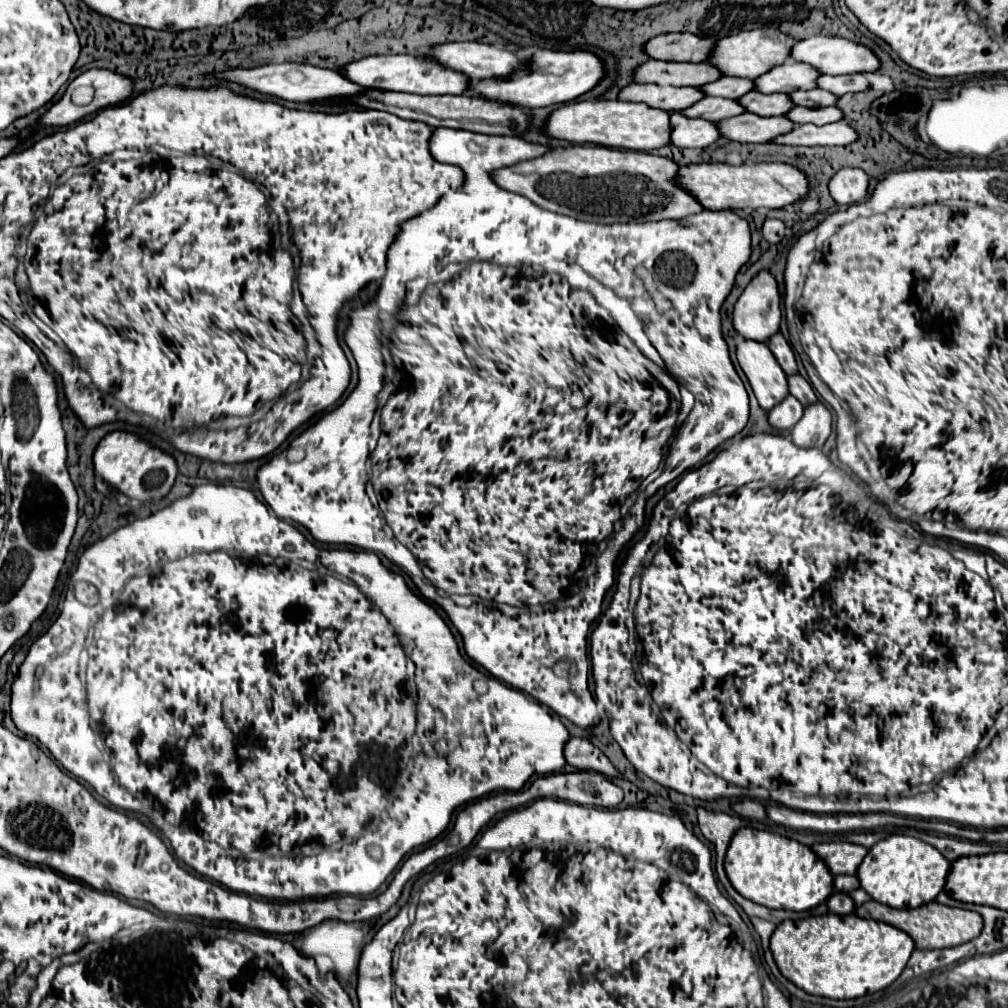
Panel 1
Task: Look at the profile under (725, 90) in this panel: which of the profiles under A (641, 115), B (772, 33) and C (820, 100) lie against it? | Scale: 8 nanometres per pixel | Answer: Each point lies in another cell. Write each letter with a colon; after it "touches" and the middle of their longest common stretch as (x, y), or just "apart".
A: apart
B: touches (739, 76)
C: apart

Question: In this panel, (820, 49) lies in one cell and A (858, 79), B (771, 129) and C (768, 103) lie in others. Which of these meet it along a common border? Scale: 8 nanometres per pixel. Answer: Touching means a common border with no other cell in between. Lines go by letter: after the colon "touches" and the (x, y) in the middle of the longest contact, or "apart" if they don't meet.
A: touches (844, 73)
B: apart
C: apart

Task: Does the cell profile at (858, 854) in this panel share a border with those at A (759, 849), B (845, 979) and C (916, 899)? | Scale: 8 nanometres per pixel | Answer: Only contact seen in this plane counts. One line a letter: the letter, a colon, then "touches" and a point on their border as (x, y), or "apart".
A: touches (822, 861)
B: apart
C: touches (861, 862)

